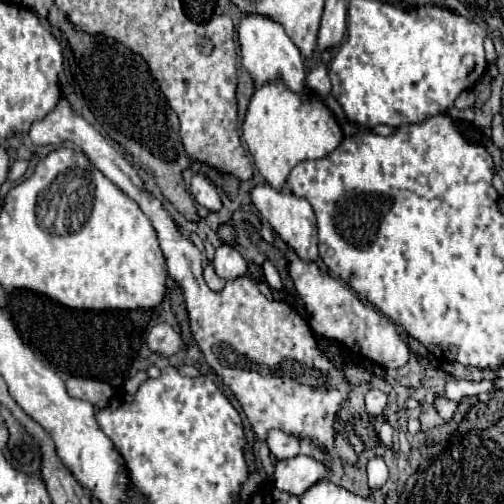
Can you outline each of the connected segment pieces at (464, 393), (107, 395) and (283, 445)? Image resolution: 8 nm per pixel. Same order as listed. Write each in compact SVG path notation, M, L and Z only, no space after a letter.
M448 379L446 387L444 387L444 397L452 399L452 401L460 401L462 397L470 397L470 395L478 395L484 391L492 391L494 389L494 381L458 381L458 379Z
M84 377L66 379L66 389L68 389L70 397L84 399L84 401L92 403L96 409L105 407L113 395L112 389L107 383Z
M272 429L266 437L266 443L276 459L290 459L296 457L300 451L300 441L294 435L284 433L280 429Z

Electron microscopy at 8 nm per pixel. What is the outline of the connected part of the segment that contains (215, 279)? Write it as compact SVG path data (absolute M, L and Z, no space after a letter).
M208 263L208 265L204 267L204 279L206 279L208 287L210 287L210 289L214 289L214 291L220 291L220 289L224 287L224 279L220 279L220 277L214 273L212 263Z

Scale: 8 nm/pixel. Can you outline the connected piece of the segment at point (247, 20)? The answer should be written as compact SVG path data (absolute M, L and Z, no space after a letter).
M244 15L238 25L238 39L240 39L240 49L242 49L242 63L248 69L250 77L254 79L256 87L282 79L290 91L294 91L302 97L308 97L302 55L300 55L298 47L286 35L282 25L274 23L268 17L262 17L262 15Z

